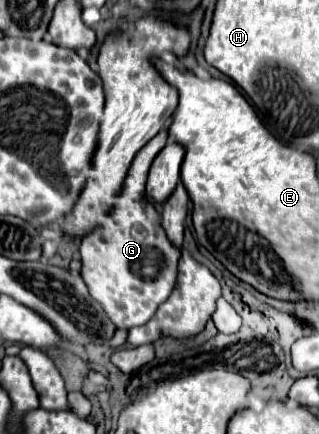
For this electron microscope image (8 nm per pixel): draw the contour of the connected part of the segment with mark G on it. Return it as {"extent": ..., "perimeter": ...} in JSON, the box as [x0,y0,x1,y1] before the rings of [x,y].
{"extent":[79,124,181,328],"perimeter":[[[165,124],[161,132],[133,158],[125,184],[121,186],[117,200],[113,200],[113,216],[109,216],[107,224],[97,226],[97,232],[89,232],[79,250],[83,260],[81,276],[87,282],[91,296],[105,308],[117,328],[145,324],[155,314],[157,306],[169,298],[177,282],[181,250],[169,244],[165,230],[161,228],[161,216],[145,196],[149,166],[169,140],[165,128],[169,128],[169,124]]]}

